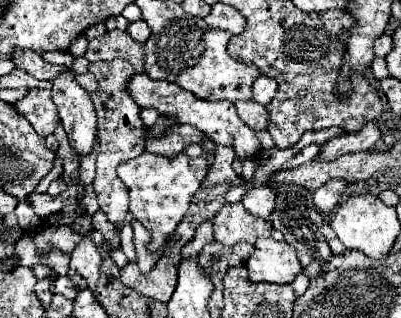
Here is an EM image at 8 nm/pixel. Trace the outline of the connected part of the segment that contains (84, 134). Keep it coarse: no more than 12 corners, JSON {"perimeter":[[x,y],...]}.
{"perimeter":[[71,70],[53,80],[69,144],[89,154],[97,128],[91,96]]}

